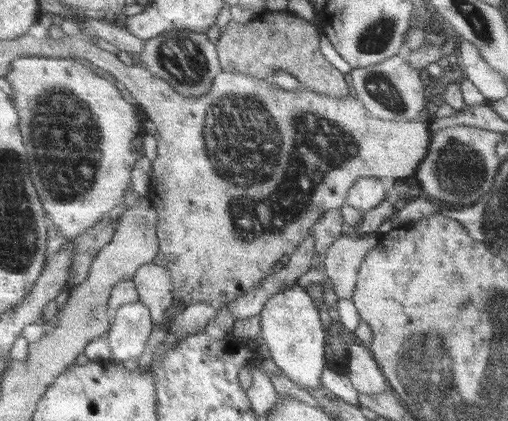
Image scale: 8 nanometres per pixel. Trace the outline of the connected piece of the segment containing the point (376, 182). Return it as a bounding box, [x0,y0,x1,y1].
[348,177,389,213]

